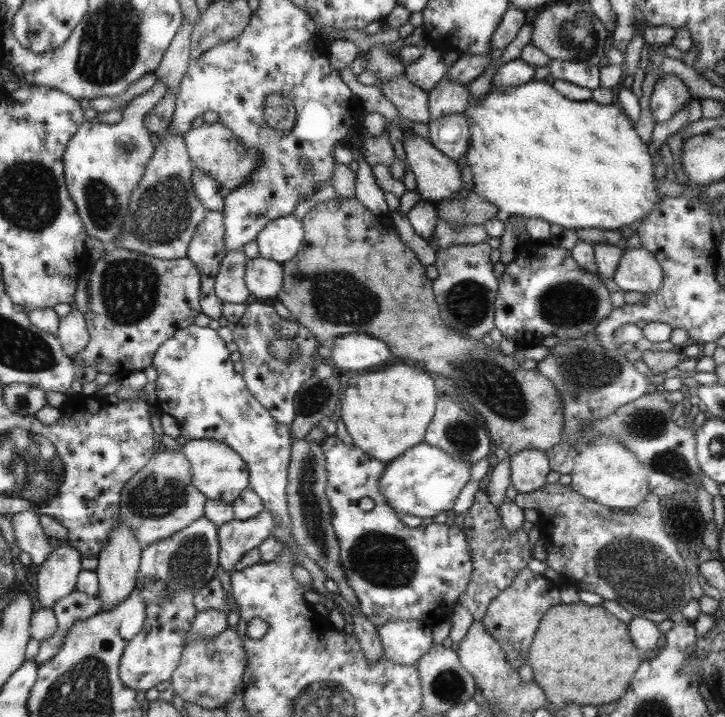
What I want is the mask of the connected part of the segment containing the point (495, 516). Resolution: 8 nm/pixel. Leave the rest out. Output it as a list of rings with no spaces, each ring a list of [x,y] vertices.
[[[477,490],[474,498],[465,514],[461,529],[468,536],[473,564],[472,580],[457,601],[469,612],[472,620],[481,620],[489,601],[511,585],[515,575],[526,568],[531,557],[529,557],[528,534],[522,528],[513,533],[507,533],[501,527],[501,518],[489,501],[485,490]]]

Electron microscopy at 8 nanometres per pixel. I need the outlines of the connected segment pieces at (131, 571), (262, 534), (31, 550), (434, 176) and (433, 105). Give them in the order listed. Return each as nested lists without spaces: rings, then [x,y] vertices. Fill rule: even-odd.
[[[119,524],[109,537],[108,545],[100,553],[96,554],[97,568],[94,570],[98,580],[98,594],[101,599],[101,611],[109,611],[115,605],[124,601],[136,587],[136,578],[139,574],[140,554],[143,548],[132,534],[131,528]]]
[[[265,510],[253,519],[223,524],[218,530],[218,567],[226,573],[233,572],[245,553],[257,549],[262,541],[272,537],[276,526],[272,512]]]
[[[33,510],[18,514],[6,514],[5,516],[13,522],[19,549],[31,555],[32,564],[39,567],[45,564],[49,560],[49,554],[55,552],[57,542],[45,535],[40,516],[37,516]]]
[[[407,133],[400,143],[421,200],[439,202],[453,198],[463,188],[459,179],[461,169],[456,162],[447,159],[427,139]]]
[[[442,78],[426,93],[426,98],[430,120],[437,120],[448,114],[462,113],[469,104],[470,94],[465,87]]]

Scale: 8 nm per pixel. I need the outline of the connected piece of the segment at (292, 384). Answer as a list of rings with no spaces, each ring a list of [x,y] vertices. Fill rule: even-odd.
[[[249,304],[235,325],[230,326],[232,341],[237,345],[242,364],[242,375],[249,394],[281,425],[288,426],[296,416],[295,403],[292,399],[299,392],[300,386],[313,375],[313,350],[317,342],[310,330],[289,320],[279,318],[272,306]],[[277,339],[293,341],[298,355],[292,360],[277,360],[272,357],[271,342]]]

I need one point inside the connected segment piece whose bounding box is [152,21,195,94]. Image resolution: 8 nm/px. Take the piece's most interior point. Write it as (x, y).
(173, 67)

